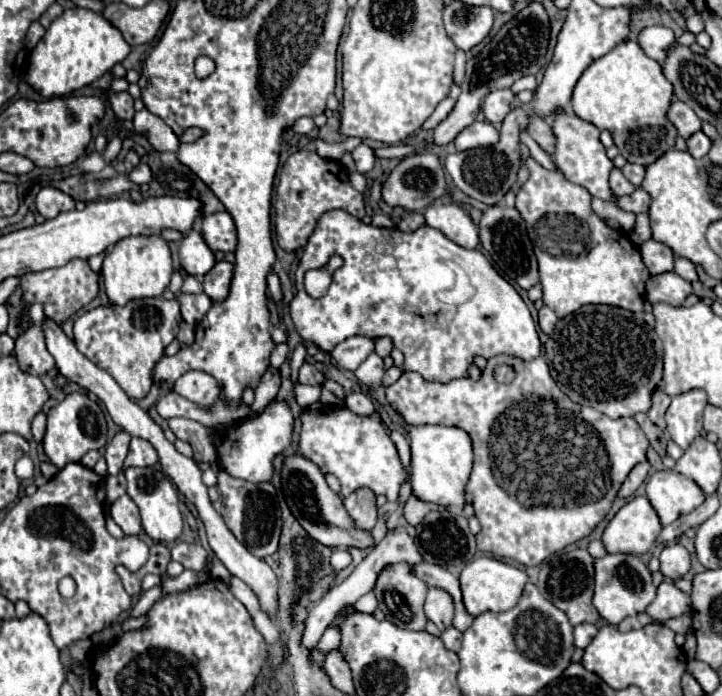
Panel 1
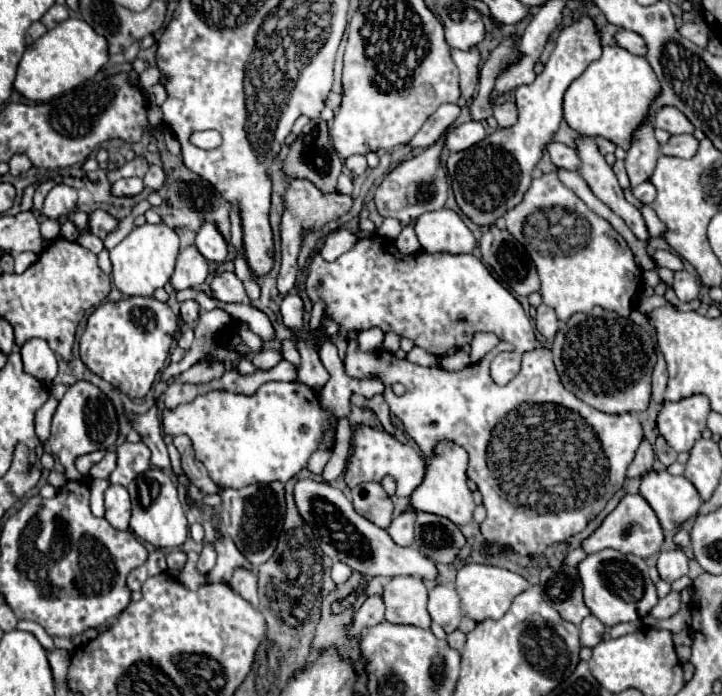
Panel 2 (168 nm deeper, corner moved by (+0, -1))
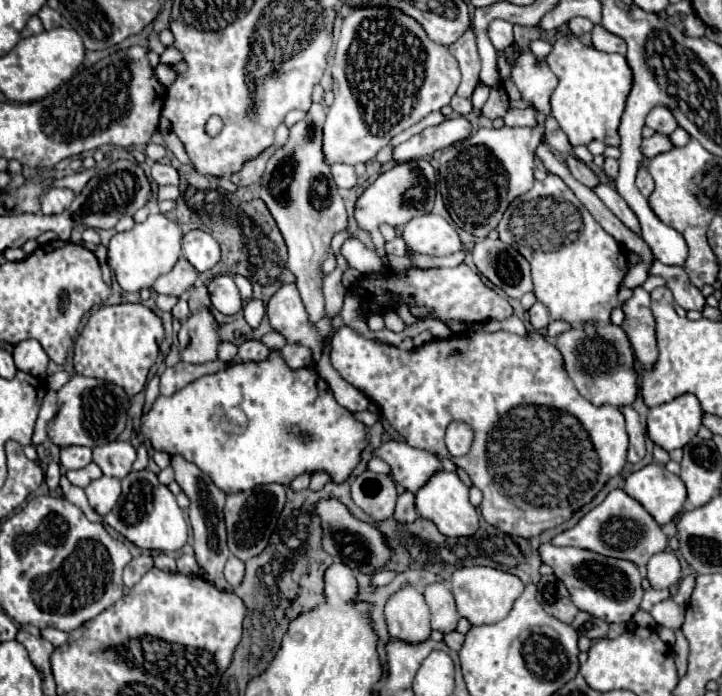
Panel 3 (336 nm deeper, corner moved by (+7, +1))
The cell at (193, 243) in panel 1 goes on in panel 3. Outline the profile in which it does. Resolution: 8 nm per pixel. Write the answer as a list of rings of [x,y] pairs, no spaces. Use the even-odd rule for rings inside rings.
[[[180,257],[170,273],[160,275],[156,279],[154,291],[156,293],[164,293],[164,295],[176,295],[176,297],[180,297],[186,289],[190,289],[194,285],[196,277],[198,277],[198,273],[196,273],[194,265],[188,259]]]

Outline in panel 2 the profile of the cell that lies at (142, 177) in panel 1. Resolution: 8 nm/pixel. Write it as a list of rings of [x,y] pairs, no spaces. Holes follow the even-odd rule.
[[[151,165],[149,171],[145,173],[143,181],[145,181],[147,187],[159,191],[159,189],[163,187],[163,183],[165,183],[165,171],[163,171],[163,167],[159,167],[159,165]]]

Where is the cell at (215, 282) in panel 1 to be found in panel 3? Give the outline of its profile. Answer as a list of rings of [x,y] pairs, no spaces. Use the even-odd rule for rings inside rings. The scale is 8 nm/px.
[[[216,275],[208,283],[208,293],[212,305],[224,315],[234,315],[242,309],[242,299],[232,275]]]

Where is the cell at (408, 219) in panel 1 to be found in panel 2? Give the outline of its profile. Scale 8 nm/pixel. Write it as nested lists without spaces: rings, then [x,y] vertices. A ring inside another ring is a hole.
[[[411,225],[403,227],[401,235],[395,239],[395,247],[397,247],[397,251],[401,255],[413,255],[413,253],[419,253],[421,251],[421,245],[419,245],[417,235],[415,235],[415,231],[413,231]]]

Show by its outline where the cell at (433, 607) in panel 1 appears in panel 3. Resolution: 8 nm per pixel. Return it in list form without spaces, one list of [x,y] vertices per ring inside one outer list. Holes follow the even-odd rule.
[[[432,583],[424,589],[426,605],[430,607],[432,615],[432,629],[438,629],[440,633],[450,633],[456,629],[456,623],[460,619],[454,597],[446,583]]]

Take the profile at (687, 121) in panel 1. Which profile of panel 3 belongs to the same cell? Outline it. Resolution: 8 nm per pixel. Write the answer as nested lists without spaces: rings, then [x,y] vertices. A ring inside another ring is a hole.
[[[656,107],[656,109],[652,109],[652,111],[648,113],[648,117],[646,117],[646,125],[652,127],[654,131],[666,133],[666,135],[670,135],[670,133],[678,127],[674,115],[672,115],[670,109],[666,109],[666,107]]]

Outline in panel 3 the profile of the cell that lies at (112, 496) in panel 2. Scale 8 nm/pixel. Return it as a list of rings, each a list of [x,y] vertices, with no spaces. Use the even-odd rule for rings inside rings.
[[[100,477],[96,481],[92,481],[86,489],[86,497],[90,507],[98,513],[98,515],[106,515],[114,509],[118,497],[120,497],[120,481],[114,477]]]

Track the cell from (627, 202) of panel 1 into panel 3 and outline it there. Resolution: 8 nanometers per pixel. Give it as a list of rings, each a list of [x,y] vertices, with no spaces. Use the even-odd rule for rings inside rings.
[[[646,167],[640,169],[640,173],[638,173],[638,177],[636,177],[636,187],[640,189],[640,193],[642,193],[644,197],[648,197],[648,195],[654,191],[654,181],[652,181],[650,173],[646,171]]]

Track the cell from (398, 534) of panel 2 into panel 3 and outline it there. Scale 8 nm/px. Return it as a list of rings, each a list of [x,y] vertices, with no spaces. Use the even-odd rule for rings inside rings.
[[[404,491],[396,501],[394,521],[396,523],[412,523],[416,519],[418,519],[418,513],[416,513],[416,507],[414,507],[414,493]]]

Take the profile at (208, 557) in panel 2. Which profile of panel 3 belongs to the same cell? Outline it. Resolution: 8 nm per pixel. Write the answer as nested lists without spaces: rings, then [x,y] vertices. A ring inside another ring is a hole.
[[[172,455],[172,469],[176,471],[176,481],[182,487],[182,491],[190,497],[190,523],[194,529],[194,553],[198,565],[208,573],[208,581],[212,581],[220,591],[228,591],[228,583],[224,581],[224,565],[228,561],[228,545],[226,545],[226,529],[224,529],[224,517],[222,507],[226,495],[210,481],[208,475],[204,475],[194,463],[186,461],[180,455]]]

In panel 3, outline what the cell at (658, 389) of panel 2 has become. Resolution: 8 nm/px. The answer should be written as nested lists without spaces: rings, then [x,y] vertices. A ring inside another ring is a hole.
[[[636,287],[634,295],[622,305],[622,309],[626,313],[622,329],[632,341],[636,361],[642,369],[652,371],[658,361],[658,347],[654,335],[654,317],[650,311],[650,293],[646,293],[642,287]]]

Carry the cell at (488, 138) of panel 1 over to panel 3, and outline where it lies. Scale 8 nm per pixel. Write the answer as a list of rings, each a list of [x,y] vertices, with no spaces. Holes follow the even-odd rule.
[[[456,115],[450,117],[446,121],[442,121],[436,127],[428,127],[422,133],[410,137],[406,143],[398,145],[394,149],[394,159],[404,163],[404,161],[412,161],[412,159],[420,159],[420,157],[428,157],[440,149],[450,147],[456,141],[462,141],[470,135],[472,125],[466,117]]]

